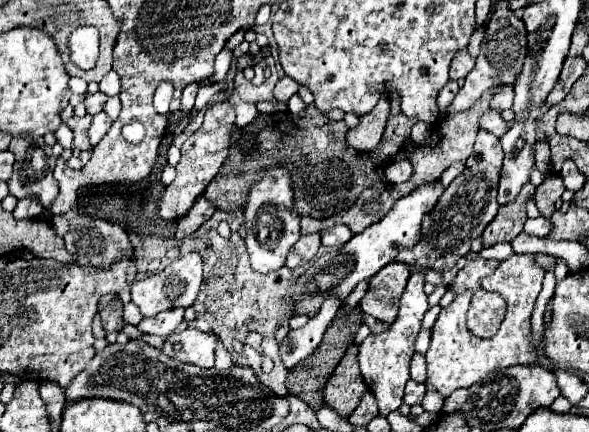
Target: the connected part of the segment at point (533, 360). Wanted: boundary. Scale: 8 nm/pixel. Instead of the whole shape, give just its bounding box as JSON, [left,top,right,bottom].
[426,254,544,398]

